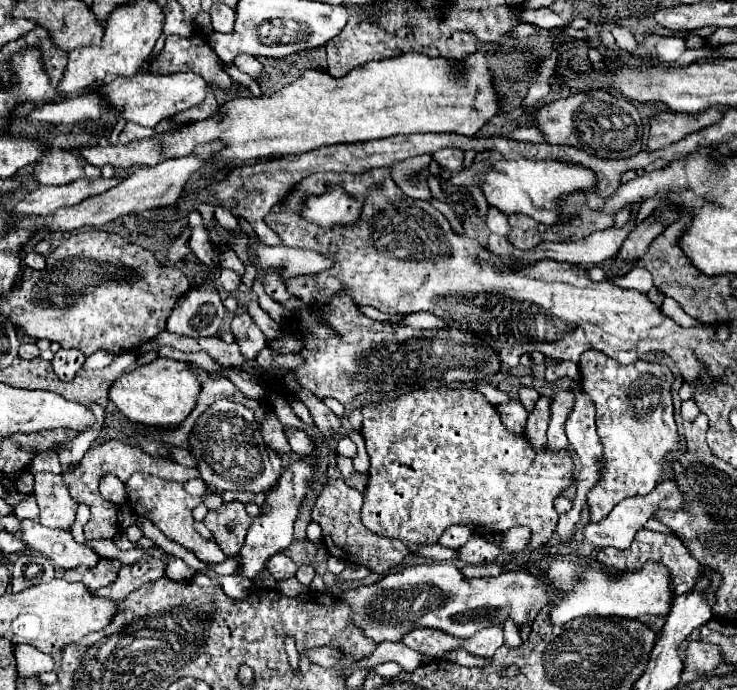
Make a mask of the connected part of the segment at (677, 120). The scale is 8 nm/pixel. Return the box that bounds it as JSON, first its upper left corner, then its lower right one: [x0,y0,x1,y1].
[647,109,721,151]

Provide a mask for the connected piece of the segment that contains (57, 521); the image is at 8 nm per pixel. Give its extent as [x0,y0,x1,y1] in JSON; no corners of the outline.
[35,473,77,531]

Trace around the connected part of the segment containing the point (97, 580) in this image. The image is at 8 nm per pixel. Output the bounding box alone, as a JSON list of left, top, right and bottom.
[63,559,123,591]

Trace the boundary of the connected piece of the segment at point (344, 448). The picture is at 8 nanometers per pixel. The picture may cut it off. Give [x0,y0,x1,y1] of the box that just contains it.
[337,435,357,457]

